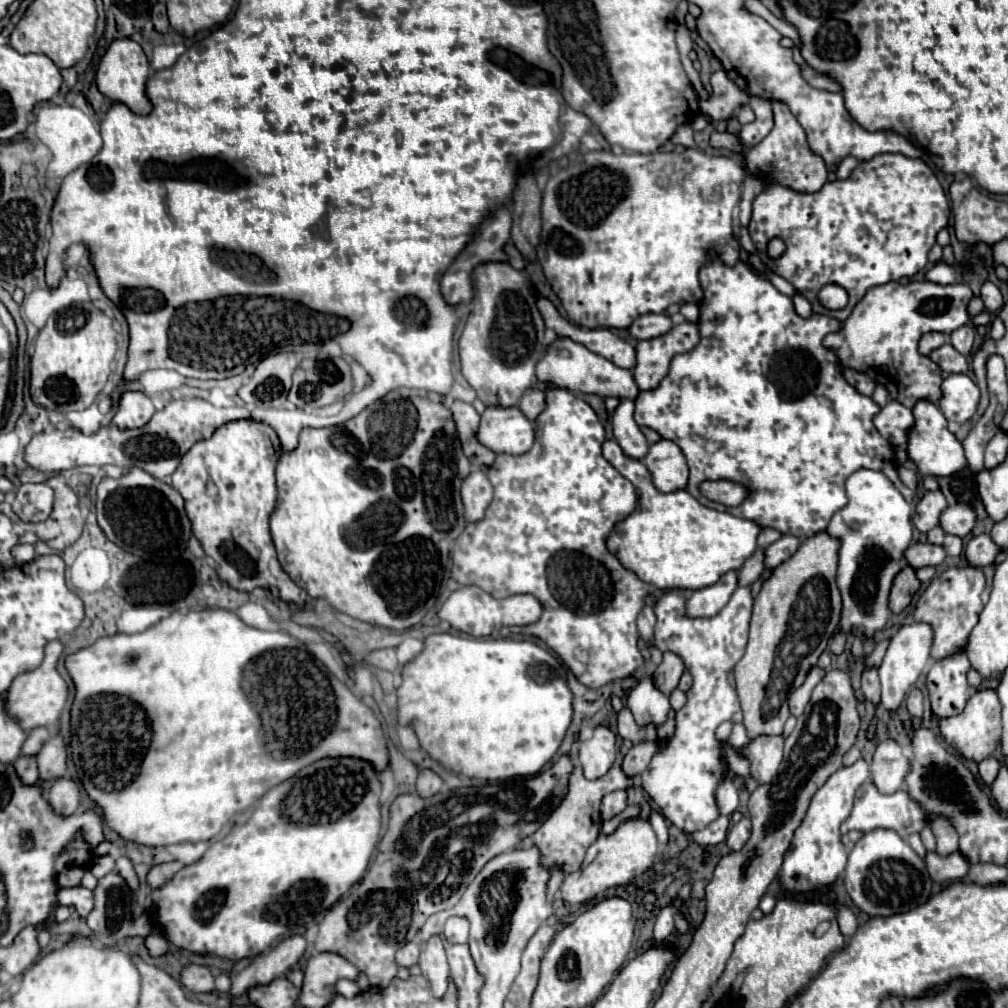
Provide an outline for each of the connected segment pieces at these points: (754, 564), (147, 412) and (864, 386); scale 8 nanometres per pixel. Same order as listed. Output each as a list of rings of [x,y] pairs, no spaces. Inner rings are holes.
[[[757,551],[755,557],[749,557],[747,559],[747,565],[743,565],[743,569],[739,571],[739,585],[741,587],[749,587],[753,585],[761,573],[763,573],[763,551]]]
[[[127,391],[119,399],[113,423],[121,431],[139,429],[153,417],[153,413],[155,413],[155,407],[147,395],[139,391]]]
[[[845,369],[843,375],[847,377],[847,383],[851,387],[855,387],[857,393],[861,395],[867,395],[871,397],[873,395],[873,389],[875,389],[875,383],[871,381],[871,377],[867,377],[865,373],[859,373],[859,371],[853,371],[853,369]]]

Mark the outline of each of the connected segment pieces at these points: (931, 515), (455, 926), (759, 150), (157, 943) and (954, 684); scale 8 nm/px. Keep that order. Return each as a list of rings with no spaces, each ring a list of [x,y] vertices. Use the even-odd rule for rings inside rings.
[[[941,489],[937,491],[927,491],[923,495],[923,499],[917,503],[915,515],[913,515],[913,523],[921,533],[927,533],[929,529],[939,525],[939,517],[941,513],[947,509],[947,499],[941,493]]]
[[[451,917],[445,923],[443,935],[449,943],[467,943],[469,925],[467,925],[467,921],[463,921],[463,917]]]
[[[773,101],[773,109],[775,109],[775,127],[759,145],[749,149],[749,153],[745,157],[747,169],[751,173],[763,171],[769,175],[769,179],[773,179],[781,185],[787,185],[795,191],[805,191],[805,193],[819,191],[823,187],[823,183],[827,181],[827,173],[829,173],[823,157],[819,157],[817,153],[811,151],[803,127],[793,117],[793,113],[787,109],[785,103]]]
[[[149,933],[145,937],[145,947],[147,947],[151,957],[161,957],[161,955],[169,953],[169,943],[161,935],[157,935],[157,933]]]
[[[963,651],[933,663],[927,675],[931,709],[937,717],[953,717],[965,709],[969,699],[967,671],[971,663]]]

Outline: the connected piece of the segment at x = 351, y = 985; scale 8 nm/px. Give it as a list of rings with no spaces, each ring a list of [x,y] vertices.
[[[343,979],[337,983],[337,993],[339,995],[345,995],[345,997],[355,997],[361,989],[355,985],[355,981],[349,981],[349,979]]]

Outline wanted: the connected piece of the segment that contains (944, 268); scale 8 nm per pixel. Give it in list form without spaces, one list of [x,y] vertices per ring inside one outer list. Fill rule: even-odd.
[[[937,263],[933,269],[927,271],[927,281],[939,283],[939,285],[949,285],[949,283],[957,283],[957,269],[953,265],[947,263]]]

